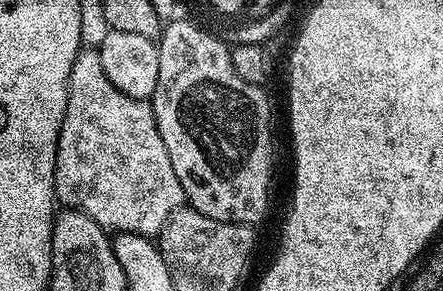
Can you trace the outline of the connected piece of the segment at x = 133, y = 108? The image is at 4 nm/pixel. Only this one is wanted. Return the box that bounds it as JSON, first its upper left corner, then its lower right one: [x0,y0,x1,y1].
[54,48,186,239]

